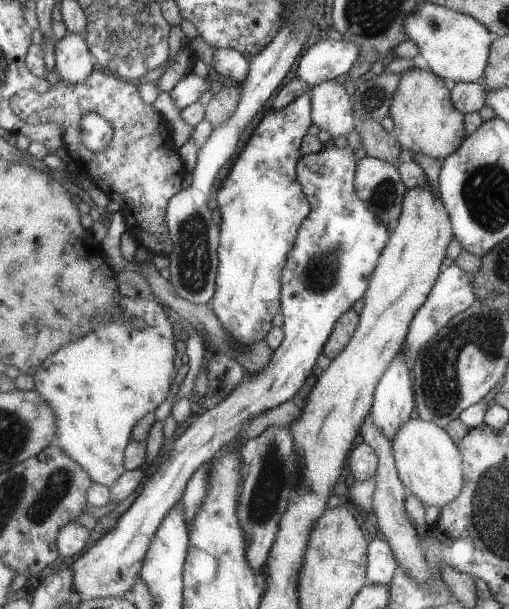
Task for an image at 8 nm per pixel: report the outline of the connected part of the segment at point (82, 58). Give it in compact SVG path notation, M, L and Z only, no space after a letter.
M67 32L55 42L55 69L59 79L70 83L83 82L98 64L85 33Z

